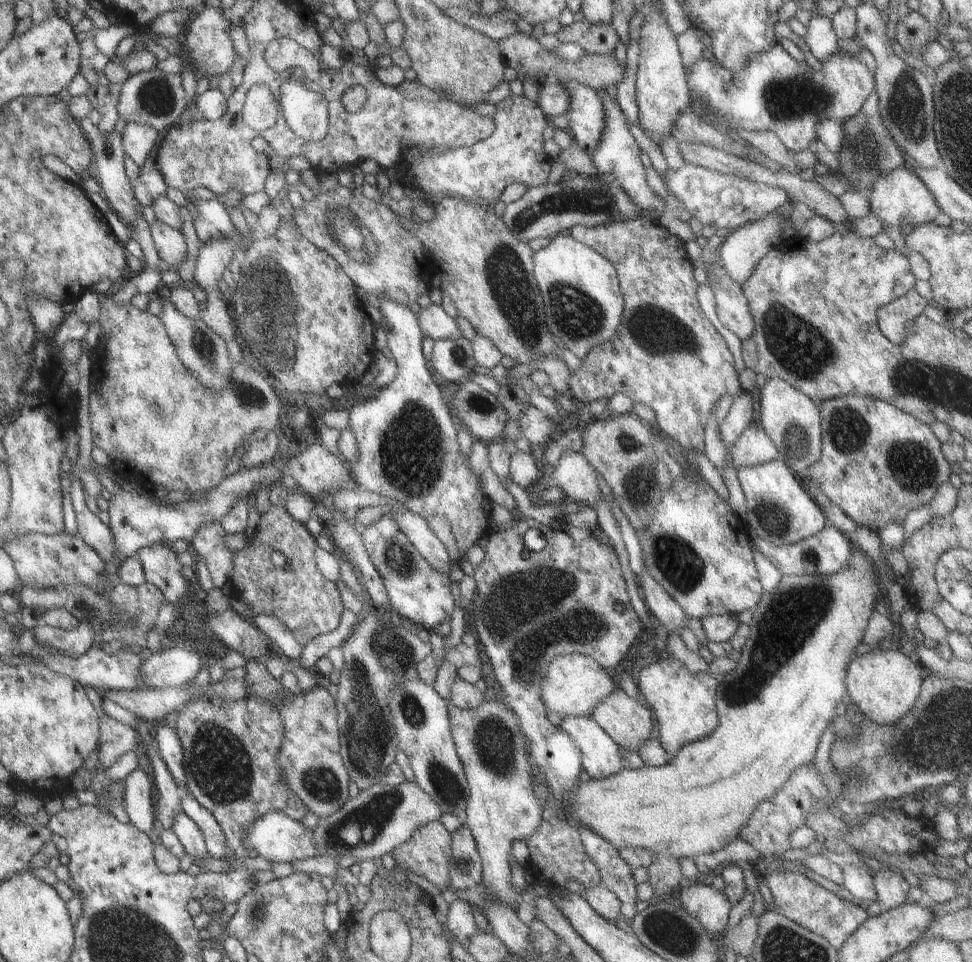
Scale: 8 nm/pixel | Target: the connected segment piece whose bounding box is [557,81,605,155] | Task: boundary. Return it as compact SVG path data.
M557 81L562 84L562 87L568 92L570 96L570 106L565 113L567 120L569 120L567 130L572 135L572 140L581 149L590 155L596 149L597 143L601 138L605 126L605 113L602 102L597 96L596 90L587 88L582 84L571 81Z

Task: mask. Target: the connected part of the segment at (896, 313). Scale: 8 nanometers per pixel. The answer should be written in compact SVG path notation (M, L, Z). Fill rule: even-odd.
M913 288L875 310L877 329L892 344L903 344L907 336L905 321L918 317L925 306L929 303Z

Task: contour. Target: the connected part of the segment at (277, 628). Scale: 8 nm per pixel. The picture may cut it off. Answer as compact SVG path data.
M255 615L251 622L258 630L279 648L279 654L296 660L301 652L302 646L297 644L293 635L275 618L269 615Z

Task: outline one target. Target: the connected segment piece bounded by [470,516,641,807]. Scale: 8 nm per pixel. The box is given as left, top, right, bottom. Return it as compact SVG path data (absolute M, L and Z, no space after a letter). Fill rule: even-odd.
M563 516L548 525L536 523L533 519L515 517L510 528L493 530L487 538L483 548L485 556L473 567L472 577L476 584L470 602L473 628L485 648L484 656L493 670L494 680L503 692L502 698L507 700L506 706L518 720L520 731L526 737L531 770L568 807L570 790L579 782L577 778L582 770L580 750L569 735L548 721L548 710L540 698L540 682L552 658L575 652L592 658L601 668L613 670L627 654L633 640L639 636L639 617L629 605L625 581L612 545L599 544L589 530L572 527ZM529 528L537 528L545 539L545 546L539 551L529 551L523 545L523 533Z

